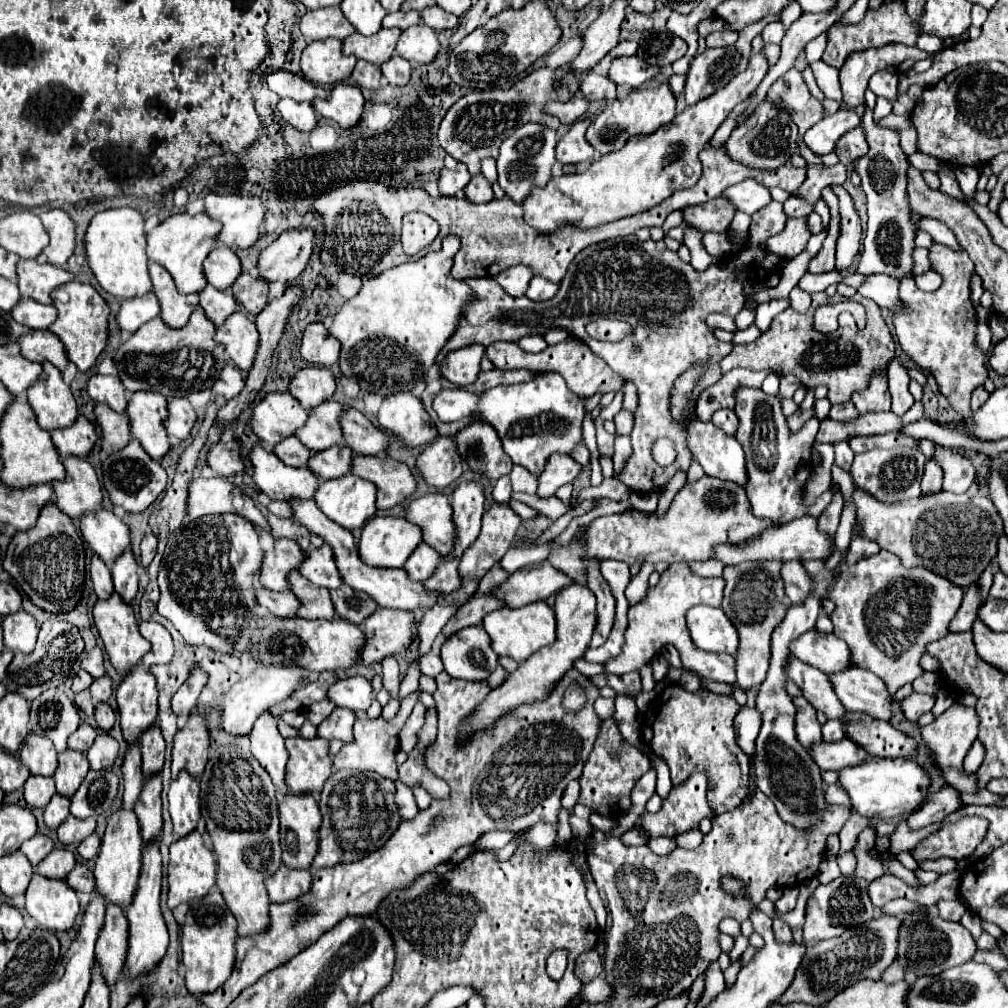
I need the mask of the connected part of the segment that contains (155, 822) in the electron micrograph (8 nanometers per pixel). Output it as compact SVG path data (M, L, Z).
M156 774L154 778L144 780L142 786L142 798L138 800L138 806L134 806L134 814L140 822L140 834L144 844L150 844L156 840L162 832L162 778Z

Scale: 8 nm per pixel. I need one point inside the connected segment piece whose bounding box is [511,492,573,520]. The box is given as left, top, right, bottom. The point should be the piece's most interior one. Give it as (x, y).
(553, 508)

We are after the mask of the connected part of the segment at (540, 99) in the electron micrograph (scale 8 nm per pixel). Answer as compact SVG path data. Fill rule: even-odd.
M542 66L530 72L526 78L518 80L508 90L474 90L460 98L456 104L450 106L446 112L438 140L440 146L456 160L466 162L472 176L480 174L480 162L484 158L496 158L498 148L506 136L510 136L516 128L526 122L542 122L550 128L558 128L560 122L556 116L544 112L544 106L554 100L568 100L580 90L580 76L572 72L568 66L562 68L548 68Z

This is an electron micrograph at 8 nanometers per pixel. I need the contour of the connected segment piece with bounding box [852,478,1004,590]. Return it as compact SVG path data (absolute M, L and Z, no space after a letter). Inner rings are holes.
M978 478L964 494L940 490L936 494L922 494L912 500L886 504L856 488L852 502L858 508L852 528L854 534L878 542L882 550L896 554L904 568L922 566L964 590L968 590L996 558L998 538L1004 534L996 506L988 496L980 496Z

